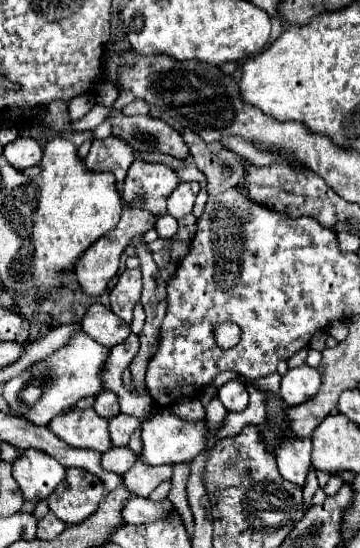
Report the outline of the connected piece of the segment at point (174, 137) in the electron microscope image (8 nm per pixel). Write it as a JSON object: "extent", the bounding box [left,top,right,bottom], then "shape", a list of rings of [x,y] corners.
{"extent":[109,110,189,160],"shape":[[[111,110],[109,122],[113,124],[113,136],[125,140],[139,152],[163,152],[173,158],[187,160],[189,148],[181,134],[159,118],[151,116],[125,116],[121,110]]]}

